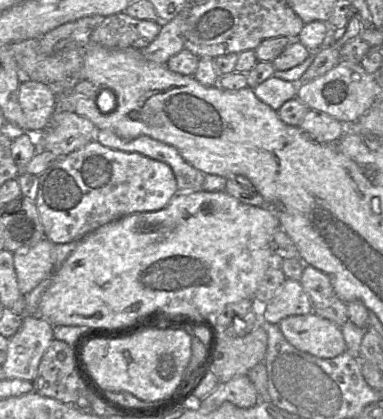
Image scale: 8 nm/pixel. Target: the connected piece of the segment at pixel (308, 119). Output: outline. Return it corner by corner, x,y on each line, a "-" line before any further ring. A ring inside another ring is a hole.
309,110
299,128
319,144
335,144
345,133
345,125
332,116

